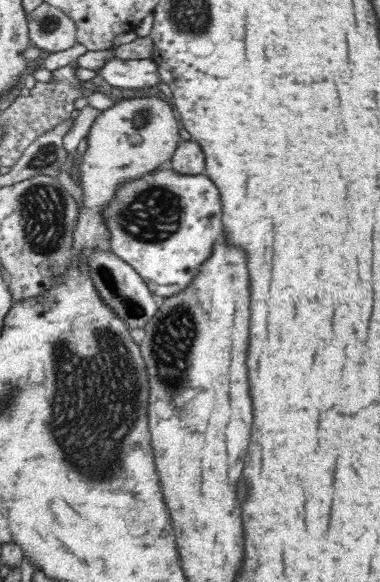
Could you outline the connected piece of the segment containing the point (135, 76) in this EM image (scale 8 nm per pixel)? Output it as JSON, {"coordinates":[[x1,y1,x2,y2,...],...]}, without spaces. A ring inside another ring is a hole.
{"coordinates":[[114,56,106,58,104,64,96,70,99,75,112,87,133,89,148,89,159,81,156,64,148,59,122,60]]}

